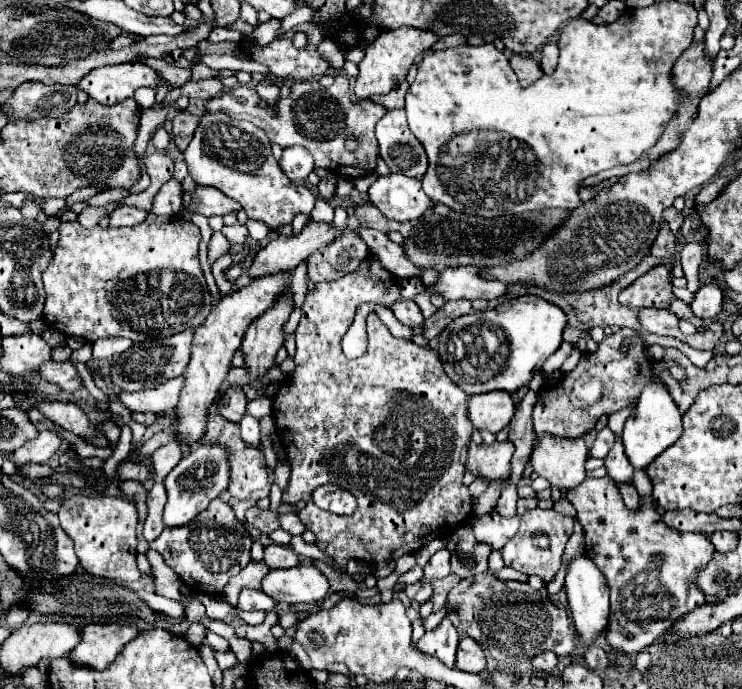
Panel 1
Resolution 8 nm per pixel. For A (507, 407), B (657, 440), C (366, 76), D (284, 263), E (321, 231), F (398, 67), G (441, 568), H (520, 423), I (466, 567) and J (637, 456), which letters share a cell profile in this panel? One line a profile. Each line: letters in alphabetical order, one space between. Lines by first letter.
A
B J
C F
D E
G
H
I

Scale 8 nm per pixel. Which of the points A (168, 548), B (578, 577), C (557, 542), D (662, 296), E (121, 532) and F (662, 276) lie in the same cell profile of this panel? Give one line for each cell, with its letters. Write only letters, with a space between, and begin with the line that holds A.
A
B
C
D F
E

